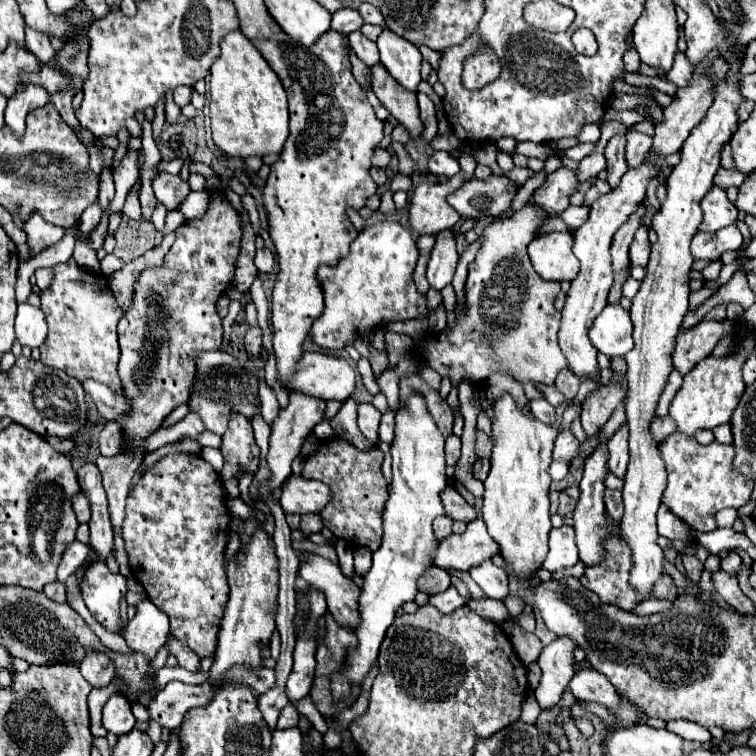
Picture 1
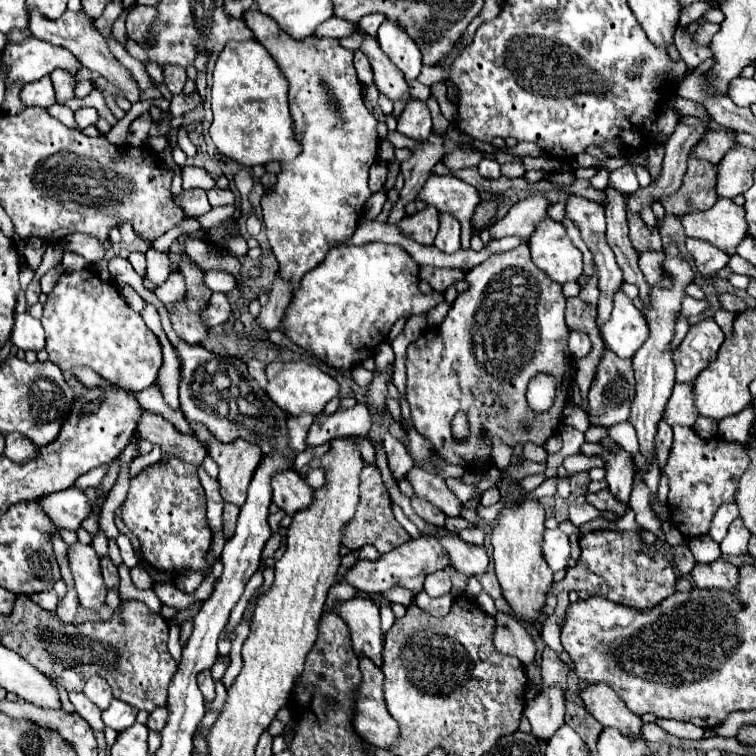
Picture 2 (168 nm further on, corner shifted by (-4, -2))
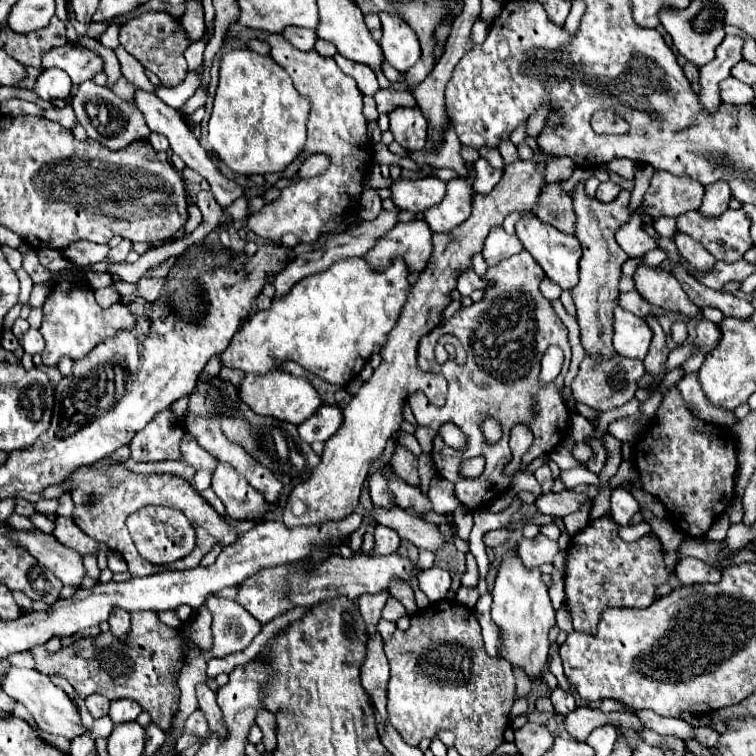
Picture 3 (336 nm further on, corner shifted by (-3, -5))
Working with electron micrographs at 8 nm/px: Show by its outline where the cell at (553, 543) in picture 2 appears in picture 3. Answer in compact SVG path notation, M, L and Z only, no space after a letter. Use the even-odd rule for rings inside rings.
M541 533L535 539L521 539L517 547L517 555L527 569L537 569L543 563L553 563L553 557L557 553L559 553L557 543Z

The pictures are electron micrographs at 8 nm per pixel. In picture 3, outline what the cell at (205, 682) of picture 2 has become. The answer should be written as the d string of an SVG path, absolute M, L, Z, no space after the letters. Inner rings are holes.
M205 683L197 685L197 699L199 699L199 709L205 713L207 717L207 723L209 723L209 729L213 733L217 733L219 737L225 737L227 735L227 727L223 723L223 715L221 715L221 709L215 701L215 693L211 689L207 689Z

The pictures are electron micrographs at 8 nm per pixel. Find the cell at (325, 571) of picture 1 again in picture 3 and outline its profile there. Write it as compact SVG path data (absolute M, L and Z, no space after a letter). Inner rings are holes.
M369 639L367 657L361 669L361 685L371 697L381 719L387 721L387 681L389 681L389 663L385 659L383 641Z

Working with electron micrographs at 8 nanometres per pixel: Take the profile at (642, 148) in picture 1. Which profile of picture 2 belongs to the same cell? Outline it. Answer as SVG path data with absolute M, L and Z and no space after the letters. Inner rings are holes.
M626 164L626 166L622 166L622 168L614 170L614 172L610 172L610 186L618 188L620 192L626 192L626 194L632 194L634 190L640 188L638 178L634 174L634 168L630 164Z

